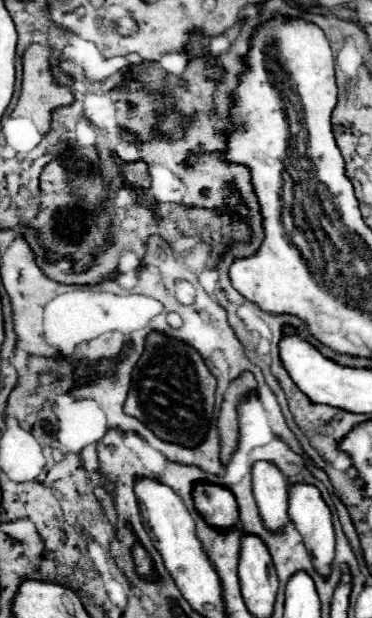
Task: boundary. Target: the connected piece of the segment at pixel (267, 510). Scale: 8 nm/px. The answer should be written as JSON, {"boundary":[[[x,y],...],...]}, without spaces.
{"boundary":[[[257,461],[253,465],[253,495],[265,529],[279,533],[281,527],[289,523],[287,477],[277,467],[271,467],[271,463]]]}

